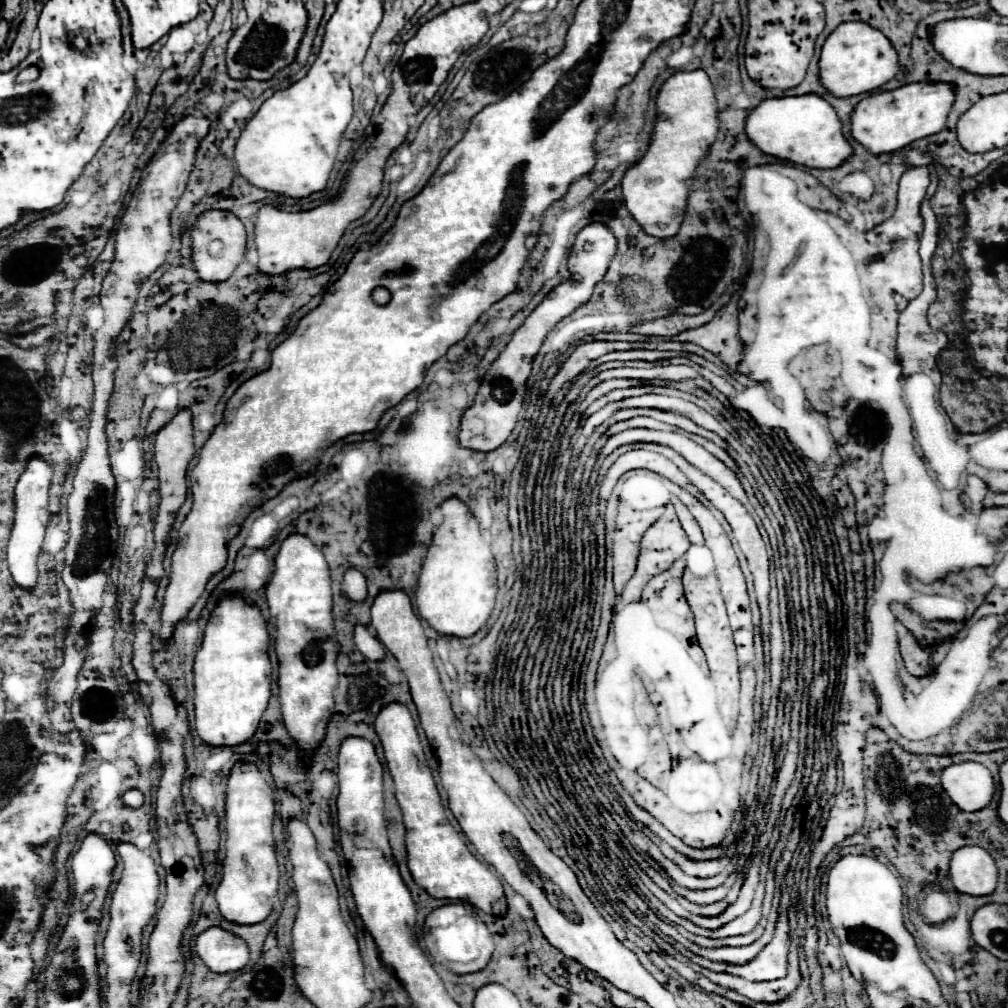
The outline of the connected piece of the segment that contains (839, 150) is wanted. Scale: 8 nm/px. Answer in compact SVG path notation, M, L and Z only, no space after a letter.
M818 94L762 100L746 120L748 138L766 154L808 168L838 168L854 156L836 110Z

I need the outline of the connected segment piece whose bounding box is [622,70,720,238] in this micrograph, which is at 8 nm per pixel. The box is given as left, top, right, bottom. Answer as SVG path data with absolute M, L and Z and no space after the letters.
M704 70L676 72L672 74L656 100L658 120L650 140L648 152L638 160L622 180L624 204L636 222L656 238L676 236L686 212L686 200L690 194L688 180L702 158L708 156L710 144L718 134L718 106L712 82Z

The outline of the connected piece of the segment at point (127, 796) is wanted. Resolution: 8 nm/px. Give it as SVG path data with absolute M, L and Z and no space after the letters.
M137 789L128 790L124 794L124 804L126 804L126 806L132 806L132 808L138 808L138 806L144 804L144 796Z

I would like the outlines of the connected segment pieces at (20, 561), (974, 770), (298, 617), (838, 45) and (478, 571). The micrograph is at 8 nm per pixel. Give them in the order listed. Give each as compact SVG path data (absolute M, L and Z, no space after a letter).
M38 456L30 458L26 464L26 470L22 472L22 476L16 482L14 488L14 526L10 532L10 540L8 540L8 568L10 574L16 582L16 586L24 588L24 590L32 590L36 585L38 578L38 568L36 568L36 560L38 554L42 550L42 540L44 540L44 532L50 520L50 510L48 510L48 488L50 488L50 480L52 480L52 468Z
M978 762L948 766L942 772L942 786L952 802L964 812L986 808L996 792L996 782L990 770Z
M290 534L276 556L276 568L270 584L266 586L266 602L270 606L270 612L276 620L276 654L280 660L280 704L282 704L282 716L286 722L286 728L290 736L296 740L304 756L308 758L314 748L322 742L326 734L326 724L334 712L334 698L332 692L338 686L338 670L336 670L336 658L338 658L338 640L334 630L334 618L332 618L332 586L330 586L330 572L324 554L320 548L304 534Z
M844 22L824 42L820 56L822 84L834 96L854 96L878 90L900 72L900 62L892 42L870 24Z
M448 498L440 506L442 524L434 530L432 544L416 588L416 606L420 616L440 634L472 636L488 620L496 598L496 564L490 544L482 538L478 520L458 498Z

